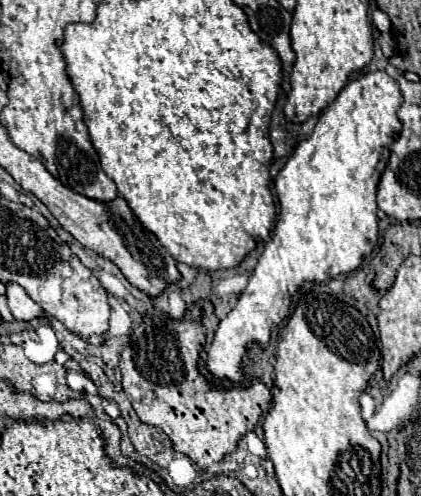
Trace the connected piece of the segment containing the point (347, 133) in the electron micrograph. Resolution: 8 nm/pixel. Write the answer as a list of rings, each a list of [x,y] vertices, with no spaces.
[[[365,72],[353,76],[339,96],[321,112],[315,130],[305,138],[287,160],[283,170],[275,178],[275,194],[279,200],[279,220],[275,224],[271,242],[253,270],[247,288],[241,292],[237,306],[219,322],[215,340],[207,350],[207,368],[217,378],[229,378],[233,382],[243,380],[241,362],[249,342],[265,348],[269,344],[271,332],[289,316],[291,296],[305,280],[327,280],[345,274],[361,264],[369,256],[379,240],[377,230],[377,204],[375,190],[381,172],[389,162],[389,146],[397,140],[401,132],[401,120],[397,116],[403,96],[399,84],[387,76],[387,72]]]

